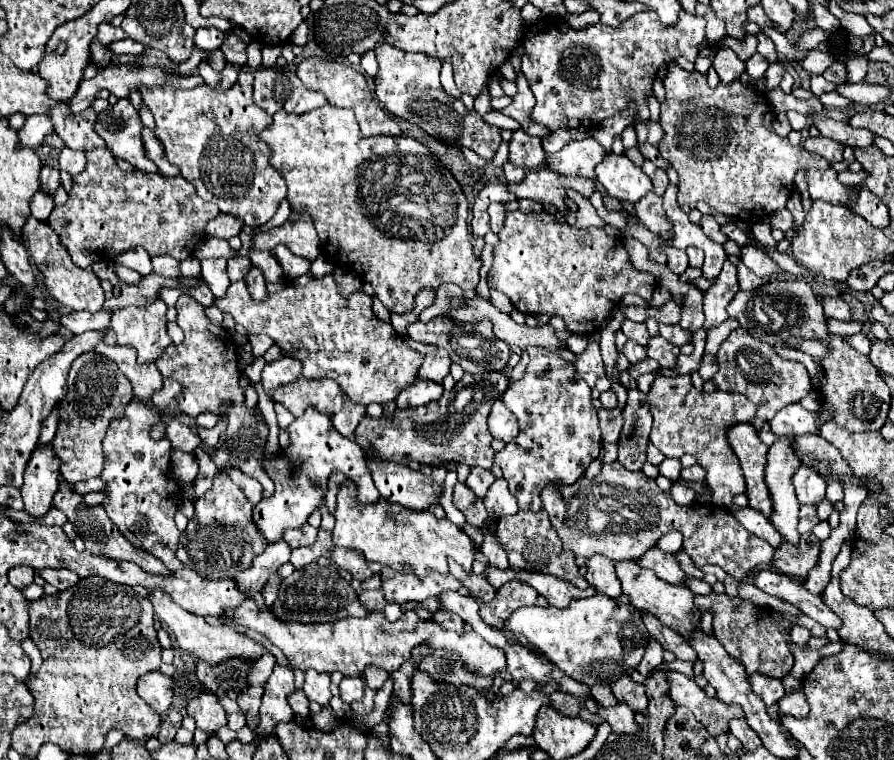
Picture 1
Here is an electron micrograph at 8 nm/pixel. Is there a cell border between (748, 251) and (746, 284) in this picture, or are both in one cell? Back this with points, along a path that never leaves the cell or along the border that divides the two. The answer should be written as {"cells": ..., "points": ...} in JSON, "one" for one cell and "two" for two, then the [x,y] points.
{"cells":"two","points":[[740,261],[743,262],[743,264],[747,268],[749,268],[751,272],[753,272],[753,274],[762,277],[768,276],[771,278]]}

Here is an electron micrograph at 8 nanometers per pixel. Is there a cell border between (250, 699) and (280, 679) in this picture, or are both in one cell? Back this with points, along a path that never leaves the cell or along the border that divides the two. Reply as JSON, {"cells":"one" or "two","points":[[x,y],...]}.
{"cells":"two","points":[[254,731],[259,727],[260,724],[259,713],[262,697],[264,694],[264,686]]}

